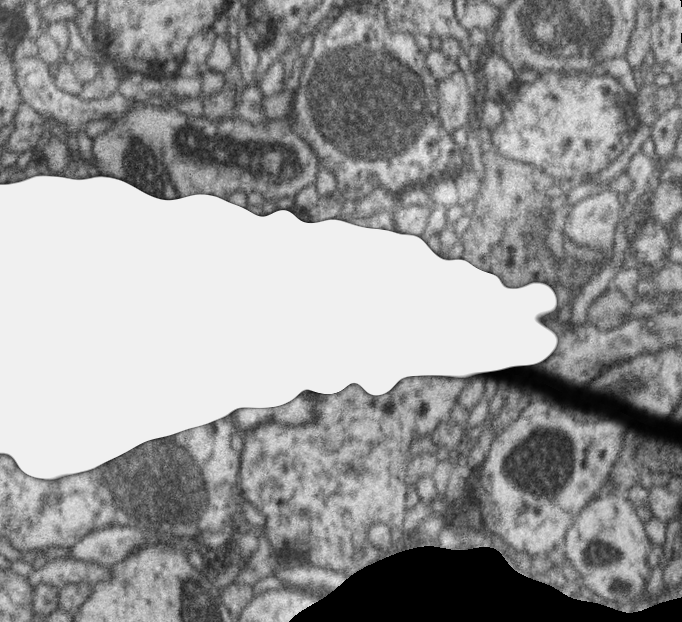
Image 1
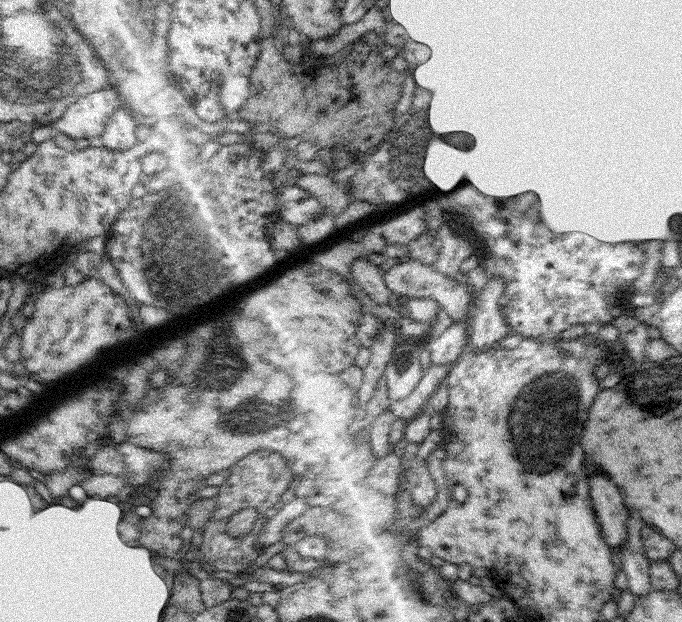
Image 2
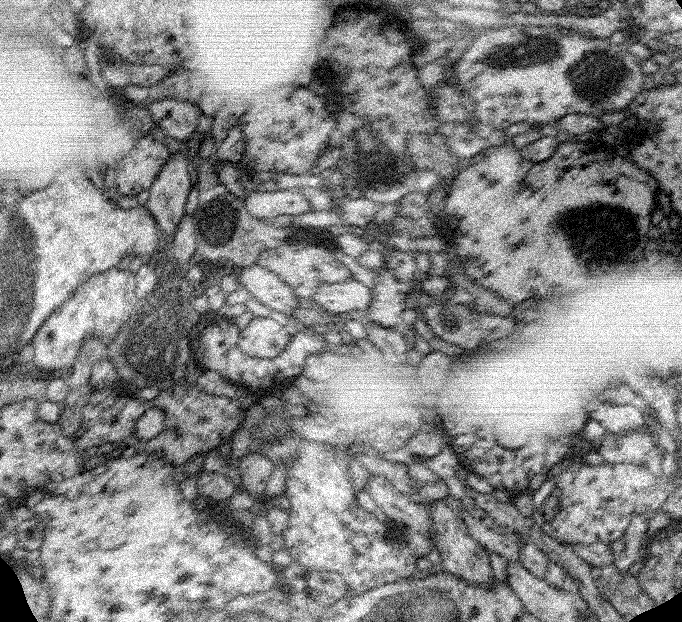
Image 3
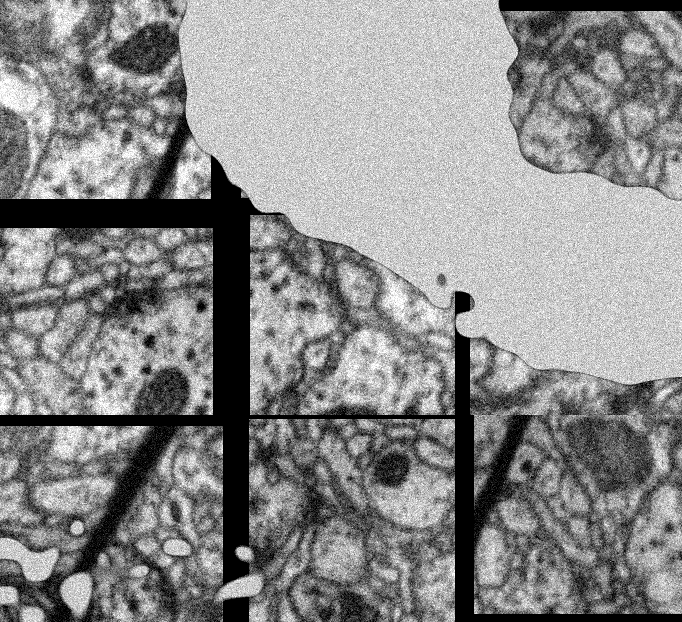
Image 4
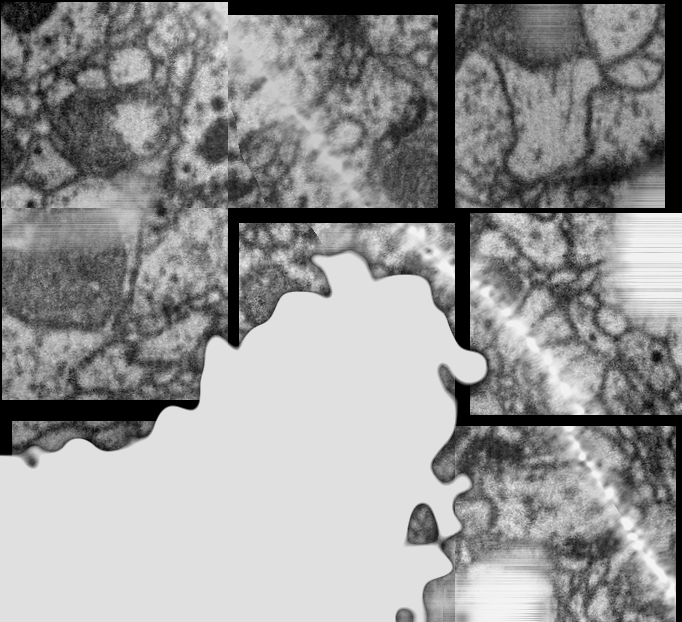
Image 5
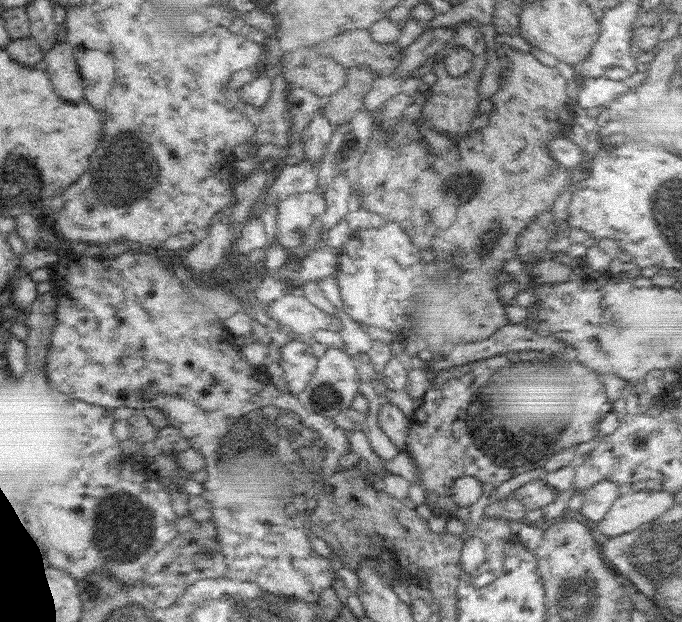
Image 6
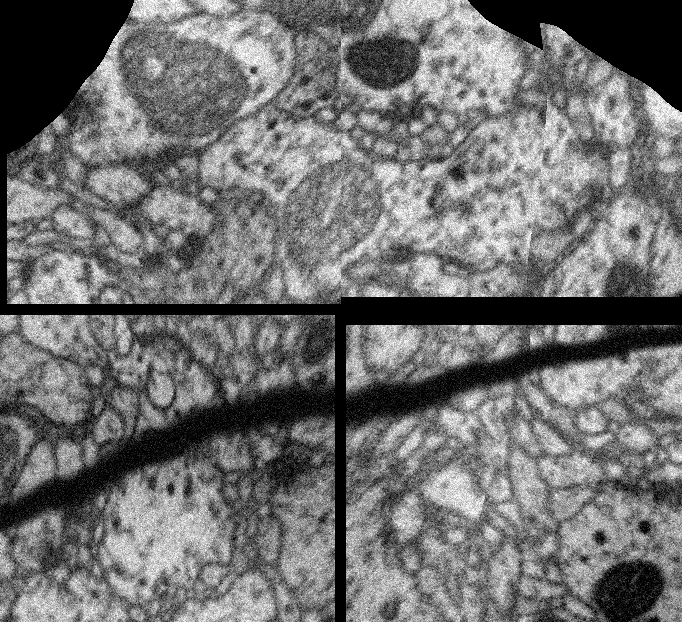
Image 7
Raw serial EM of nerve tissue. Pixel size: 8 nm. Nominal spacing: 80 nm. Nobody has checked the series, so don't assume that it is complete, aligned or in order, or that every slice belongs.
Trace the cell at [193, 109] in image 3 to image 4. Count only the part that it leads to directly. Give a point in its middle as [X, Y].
[36, 322]

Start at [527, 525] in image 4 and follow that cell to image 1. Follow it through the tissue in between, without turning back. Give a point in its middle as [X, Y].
[472, 15]

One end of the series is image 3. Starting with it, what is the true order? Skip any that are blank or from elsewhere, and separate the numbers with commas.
3, 5, 4, 7, 6, 2, 1

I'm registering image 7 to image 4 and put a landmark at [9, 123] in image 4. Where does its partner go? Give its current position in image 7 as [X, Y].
[240, 80]

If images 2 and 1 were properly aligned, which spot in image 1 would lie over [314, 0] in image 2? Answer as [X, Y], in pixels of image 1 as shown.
[596, 229]

